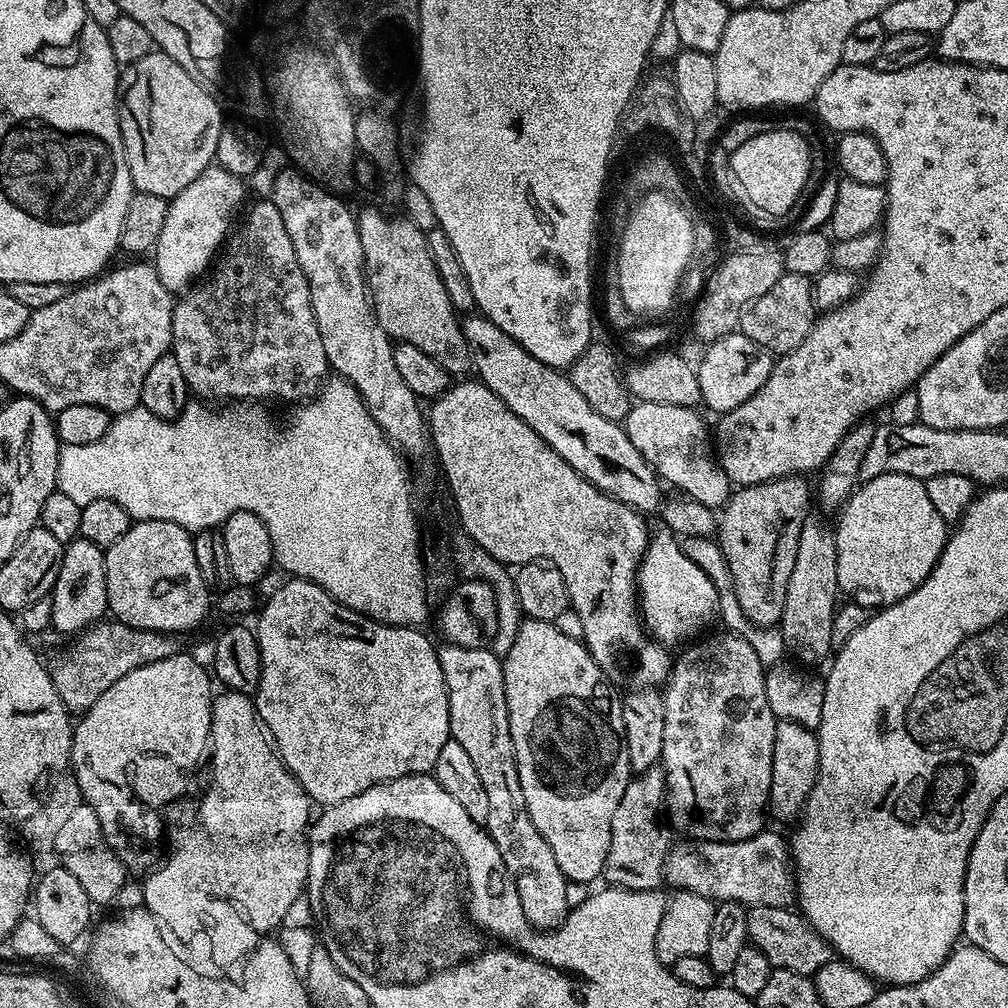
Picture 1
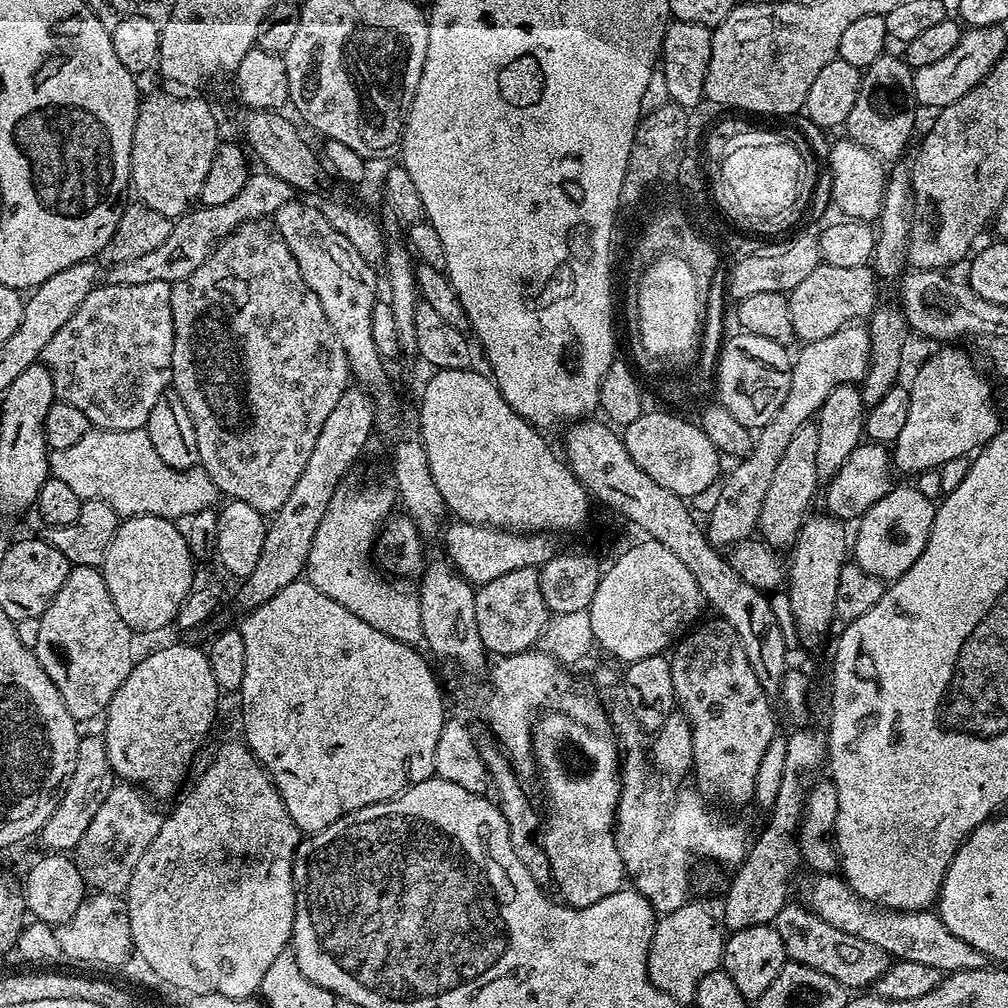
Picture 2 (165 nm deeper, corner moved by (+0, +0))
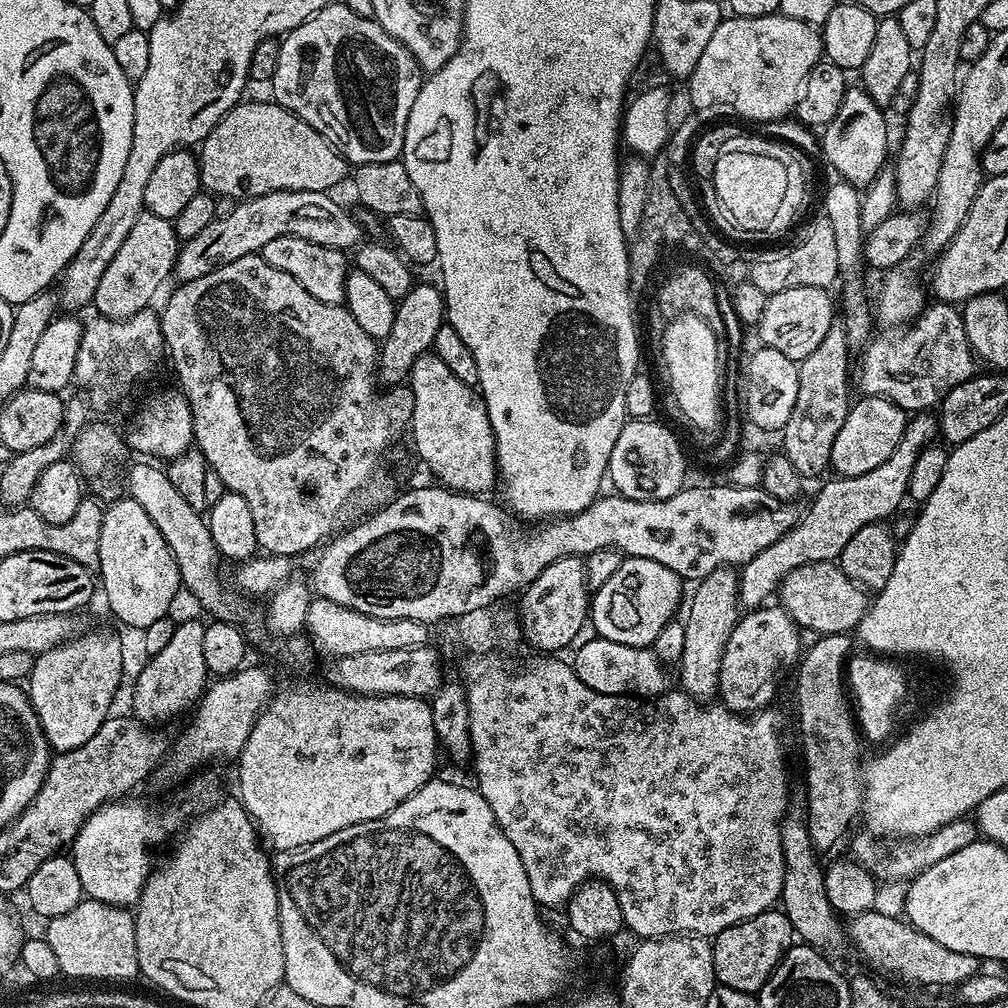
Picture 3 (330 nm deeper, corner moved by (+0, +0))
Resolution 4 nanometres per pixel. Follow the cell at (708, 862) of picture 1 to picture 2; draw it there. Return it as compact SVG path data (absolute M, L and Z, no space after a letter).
M822 872L811 878L813 880L804 888L803 903L812 912L818 913L822 922L830 922L834 930L842 930L842 934L854 934L854 938L874 942L874 946L897 960L934 966L934 970L942 974L989 967L990 958L982 954L982 950L974 950L970 942L962 942L958 934L950 934L946 922L942 922L935 911L899 912L896 908L881 908L879 904L872 904L859 896L840 874Z

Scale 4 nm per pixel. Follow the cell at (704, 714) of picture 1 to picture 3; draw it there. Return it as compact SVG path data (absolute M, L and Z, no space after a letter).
M779 603L745 611L726 638L726 650L722 650L718 696L724 707L741 714L767 709L776 696L780 667L791 669L802 655L800 636L801 628Z

